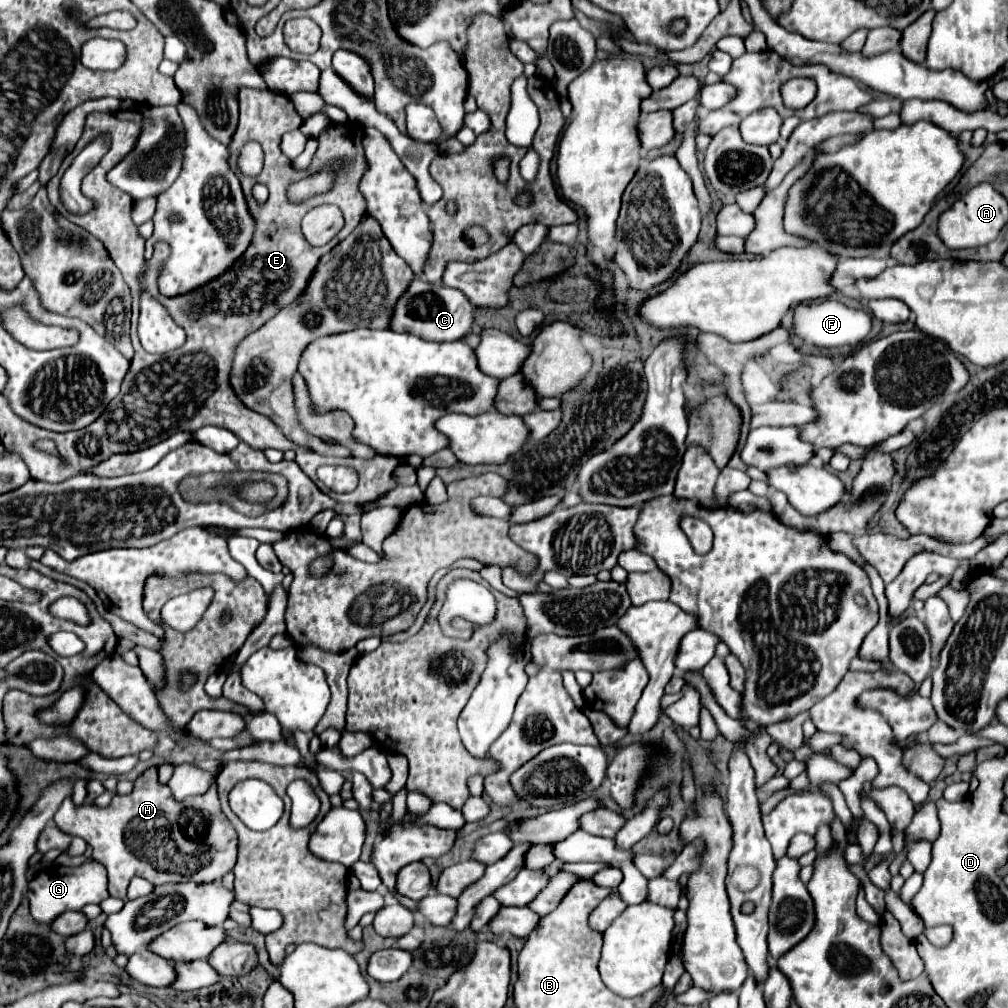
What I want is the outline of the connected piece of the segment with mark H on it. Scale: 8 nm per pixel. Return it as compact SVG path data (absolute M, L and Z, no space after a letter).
M139 775L135 781L135 789L129 795L115 795L111 805L99 809L95 805L75 807L71 797L63 801L59 811L53 817L55 825L71 837L83 837L93 847L93 859L103 863L109 871L109 893L113 897L127 897L127 885L131 877L139 875L153 885L165 883L211 883L219 881L225 873L229 873L237 861L237 833L229 819L223 815L217 789L211 787L209 793L199 797L187 797L185 801L175 801L171 789L161 785L155 775Z

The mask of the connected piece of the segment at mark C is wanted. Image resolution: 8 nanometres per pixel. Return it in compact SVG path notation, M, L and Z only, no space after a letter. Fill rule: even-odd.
M423 279L411 281L409 289L399 299L391 321L393 331L411 333L427 341L459 341L471 331L471 325L473 325L473 305L459 289L427 283Z

